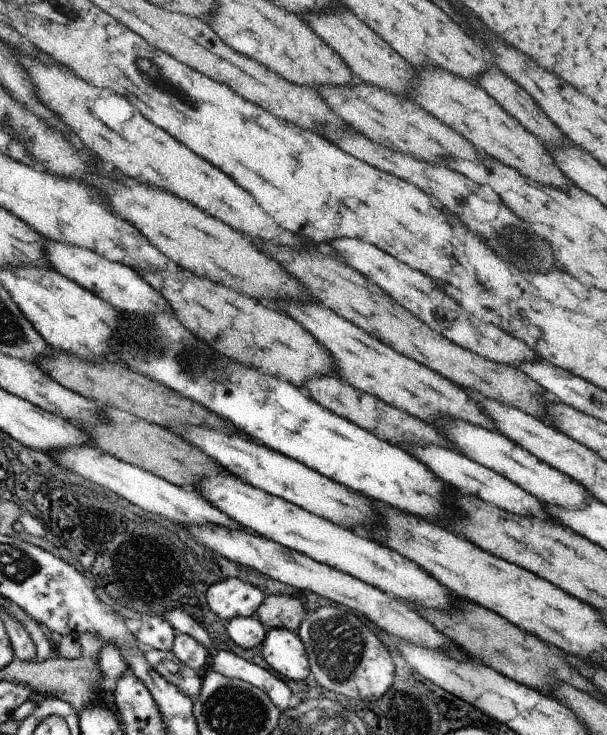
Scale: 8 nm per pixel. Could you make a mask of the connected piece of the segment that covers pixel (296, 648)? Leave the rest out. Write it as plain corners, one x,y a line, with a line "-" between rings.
270,629
262,643
266,662
284,678
304,680
311,672
310,658
306,658
303,639
288,629

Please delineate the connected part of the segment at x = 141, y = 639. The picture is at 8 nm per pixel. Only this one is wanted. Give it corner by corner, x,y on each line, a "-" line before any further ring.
151,614
151,618
148,622
142,623
135,636
138,638
138,644
143,649
171,651
176,634
176,630
166,619

